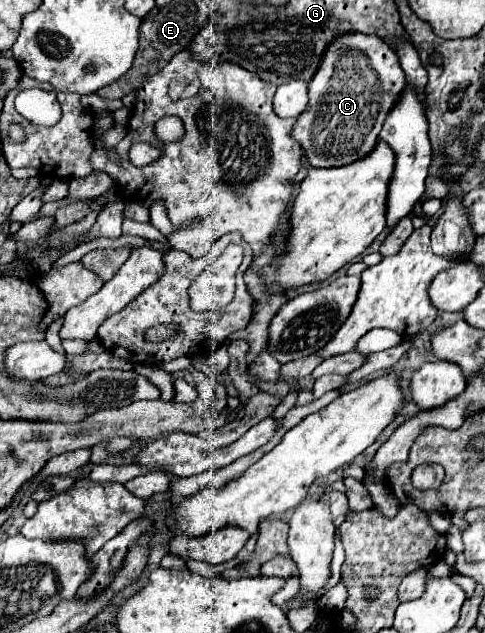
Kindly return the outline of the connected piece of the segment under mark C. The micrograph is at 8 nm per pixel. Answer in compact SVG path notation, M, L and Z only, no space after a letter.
M348 33L328 45L318 73L308 85L308 107L292 127L292 137L300 143L312 167L344 167L364 159L378 143L386 115L406 89L406 77L396 53L378 37Z

